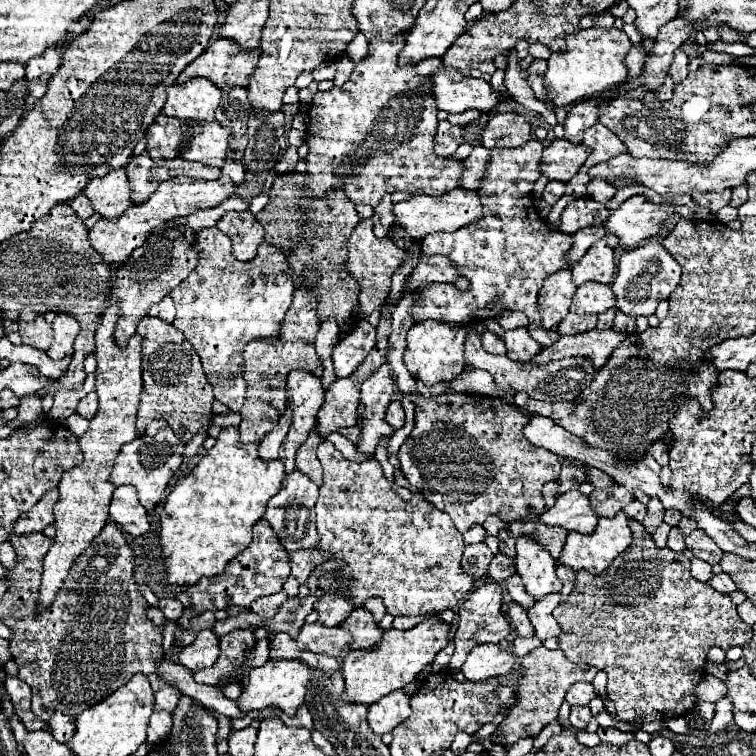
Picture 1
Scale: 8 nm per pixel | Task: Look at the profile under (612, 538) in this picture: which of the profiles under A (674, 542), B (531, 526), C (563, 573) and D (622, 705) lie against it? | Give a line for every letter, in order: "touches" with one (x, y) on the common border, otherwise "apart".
A: apart
B: touches (563, 547)
C: touches (567, 565)
D: touches (631, 538)

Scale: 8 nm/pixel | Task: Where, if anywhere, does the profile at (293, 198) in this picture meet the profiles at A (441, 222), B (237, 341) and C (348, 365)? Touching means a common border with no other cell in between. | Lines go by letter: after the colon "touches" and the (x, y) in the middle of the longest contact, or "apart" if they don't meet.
A: apart
B: touches (286, 258)
C: touches (354, 329)

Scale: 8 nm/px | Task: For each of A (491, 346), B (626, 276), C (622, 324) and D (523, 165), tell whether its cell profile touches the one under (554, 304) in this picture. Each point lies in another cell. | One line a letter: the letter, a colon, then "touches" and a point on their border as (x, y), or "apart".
A: apart
B: apart
C: apart
D: touches (537, 296)

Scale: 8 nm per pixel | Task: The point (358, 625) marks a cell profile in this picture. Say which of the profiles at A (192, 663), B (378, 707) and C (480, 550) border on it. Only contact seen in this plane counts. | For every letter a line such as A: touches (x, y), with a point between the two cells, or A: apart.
A: apart
B: apart
C: apart

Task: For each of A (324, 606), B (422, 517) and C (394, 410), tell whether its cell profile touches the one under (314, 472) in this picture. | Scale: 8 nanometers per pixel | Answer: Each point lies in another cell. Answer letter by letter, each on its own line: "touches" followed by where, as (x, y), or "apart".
A: apart
B: touches (319, 462)
C: apart

